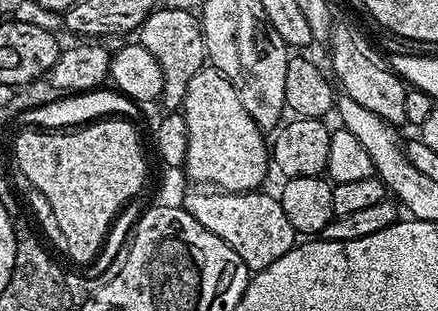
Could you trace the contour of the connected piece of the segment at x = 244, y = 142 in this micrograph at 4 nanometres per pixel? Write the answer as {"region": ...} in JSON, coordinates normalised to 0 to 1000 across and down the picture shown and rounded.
{"region":[[[468,215],[452,228],[452,241],[443,241],[443,254],[434,254],[434,280],[425,280],[425,305],[420,309],[420,334],[416,341],[416,360],[420,370],[420,392],[425,395],[425,421],[429,424],[429,457],[425,460],[425,511],[416,534],[418,553],[429,553],[429,569],[457,601],[482,601],[493,614],[509,614],[514,621],[573,621],[578,614],[591,611],[594,595],[603,582],[603,566],[610,563],[612,543],[616,547],[616,466],[607,450],[605,431],[598,424],[596,412],[584,402],[580,383],[562,363],[559,347],[553,338],[548,318],[543,318],[543,302],[534,280],[523,260],[518,260],[495,222],[482,215]]]}

